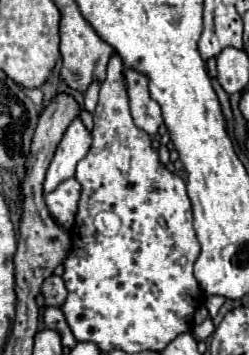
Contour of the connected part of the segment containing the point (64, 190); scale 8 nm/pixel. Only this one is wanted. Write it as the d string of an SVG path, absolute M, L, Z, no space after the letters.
M67 179L55 191L45 193L45 203L47 203L49 213L65 229L71 229L75 223L79 191L81 191L81 185L75 179Z

